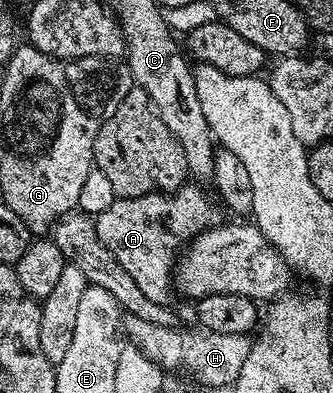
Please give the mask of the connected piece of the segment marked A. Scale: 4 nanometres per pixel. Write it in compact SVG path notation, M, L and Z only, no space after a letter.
M183 184L176 190L141 194L135 198L115 197L112 208L104 208L104 212L94 218L100 244L120 260L124 272L136 280L144 296L156 300L156 304L161 306L170 306L176 298L172 279L176 259L184 244L223 221L223 207L215 201L211 191L198 184L190 185Z

